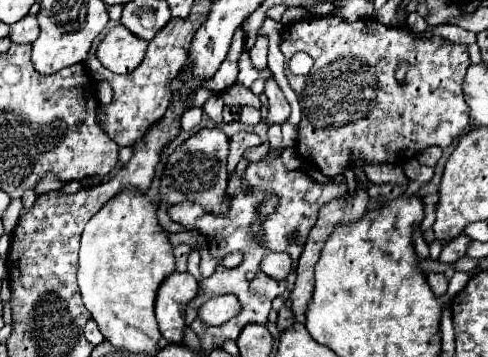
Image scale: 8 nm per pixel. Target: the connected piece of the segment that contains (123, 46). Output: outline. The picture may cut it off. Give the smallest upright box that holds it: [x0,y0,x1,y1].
[98,24,146,74]

